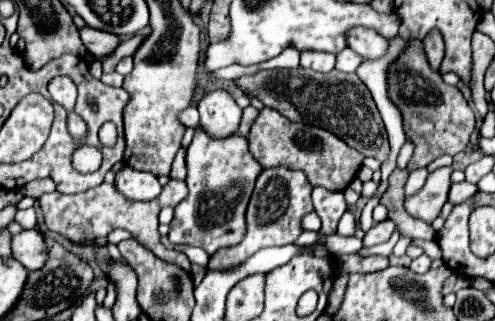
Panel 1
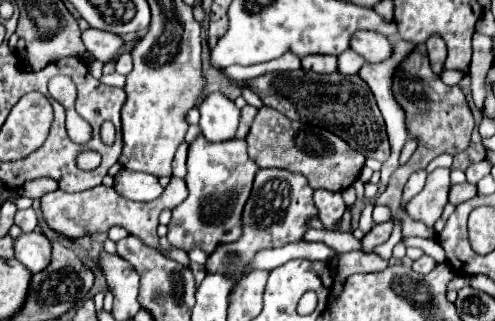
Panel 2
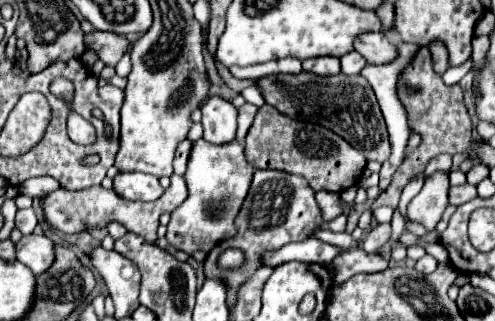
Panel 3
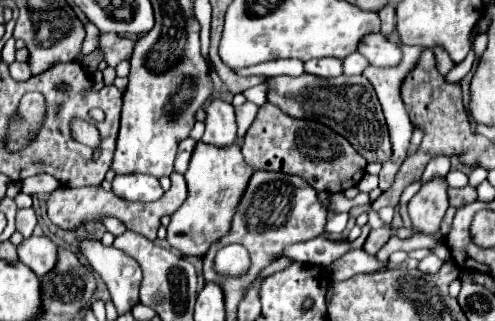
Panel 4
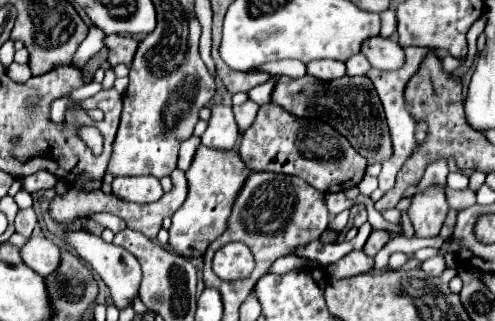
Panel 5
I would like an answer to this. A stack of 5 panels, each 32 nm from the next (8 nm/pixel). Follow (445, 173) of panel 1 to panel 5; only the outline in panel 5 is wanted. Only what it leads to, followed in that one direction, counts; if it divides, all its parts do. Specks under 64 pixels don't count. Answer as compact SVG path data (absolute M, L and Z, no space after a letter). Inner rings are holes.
M430 186L424 192L418 192L408 208L408 216L414 224L416 236L422 238L438 236L446 212L448 212L448 202L442 186Z

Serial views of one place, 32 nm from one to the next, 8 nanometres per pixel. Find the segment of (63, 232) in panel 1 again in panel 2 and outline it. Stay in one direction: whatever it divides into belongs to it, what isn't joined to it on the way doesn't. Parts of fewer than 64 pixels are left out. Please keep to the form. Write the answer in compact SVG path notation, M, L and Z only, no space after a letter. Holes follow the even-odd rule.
M174 178L170 180L170 184L164 188L162 196L152 200L152 202L132 202L132 200L126 200L124 196L120 196L112 186L96 186L96 188L90 188L90 190L84 190L84 192L76 192L76 194L66 194L66 192L50 192L50 194L44 194L40 198L40 208L42 208L42 214L44 214L44 220L46 224L60 232L62 236L66 238L82 238L84 234L90 236L90 234L102 234L102 232L108 232L112 226L122 226L126 228L132 236L144 240L146 246L150 248L156 248L158 252L162 252L164 256L176 260L178 264L182 266L188 266L190 260L184 260L186 254L182 250L164 250L160 244L158 244L158 234L156 234L156 228L158 228L158 216L164 208L176 208L184 198L188 196L188 188L186 188L186 182L182 178Z

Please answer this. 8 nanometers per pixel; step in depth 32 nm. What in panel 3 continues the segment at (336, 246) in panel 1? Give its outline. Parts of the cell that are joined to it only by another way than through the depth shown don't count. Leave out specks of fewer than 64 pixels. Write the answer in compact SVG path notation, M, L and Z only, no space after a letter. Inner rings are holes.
M321 229L313 233L310 237L318 238L323 242L339 246L343 248L345 251L357 246L357 241L354 240L352 236L346 232L337 233Z

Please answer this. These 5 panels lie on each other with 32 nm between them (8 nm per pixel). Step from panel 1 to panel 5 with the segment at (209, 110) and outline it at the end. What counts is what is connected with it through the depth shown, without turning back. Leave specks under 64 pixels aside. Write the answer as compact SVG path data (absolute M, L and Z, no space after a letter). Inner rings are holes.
M214 104L210 108L210 120L208 128L202 134L202 144L208 144L208 148L232 148L238 140L238 128L232 114L232 106Z

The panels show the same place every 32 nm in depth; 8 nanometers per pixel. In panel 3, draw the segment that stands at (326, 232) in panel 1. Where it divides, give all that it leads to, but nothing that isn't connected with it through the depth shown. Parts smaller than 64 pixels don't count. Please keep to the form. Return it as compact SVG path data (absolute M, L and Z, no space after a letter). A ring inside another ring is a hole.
M316 192L316 202L324 214L324 222L330 222L334 218L338 218L342 214L342 202L340 202L340 194L334 192Z

